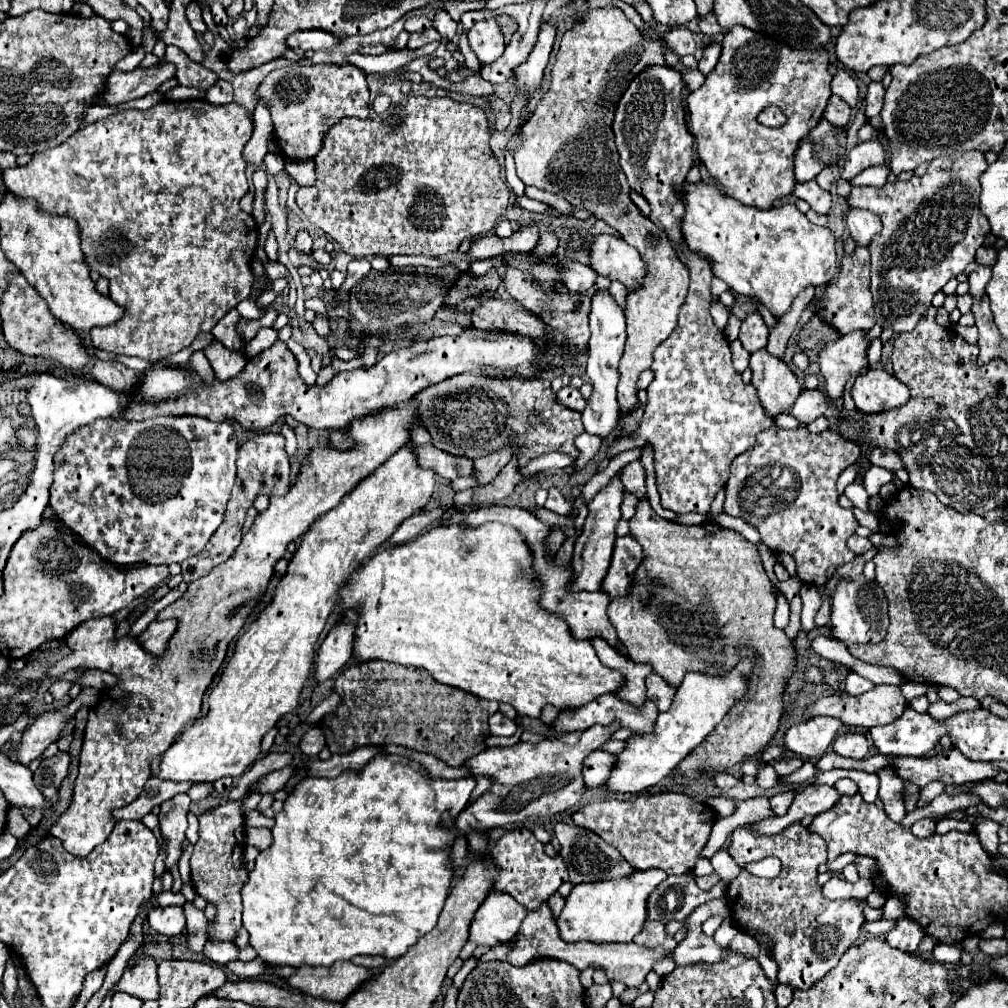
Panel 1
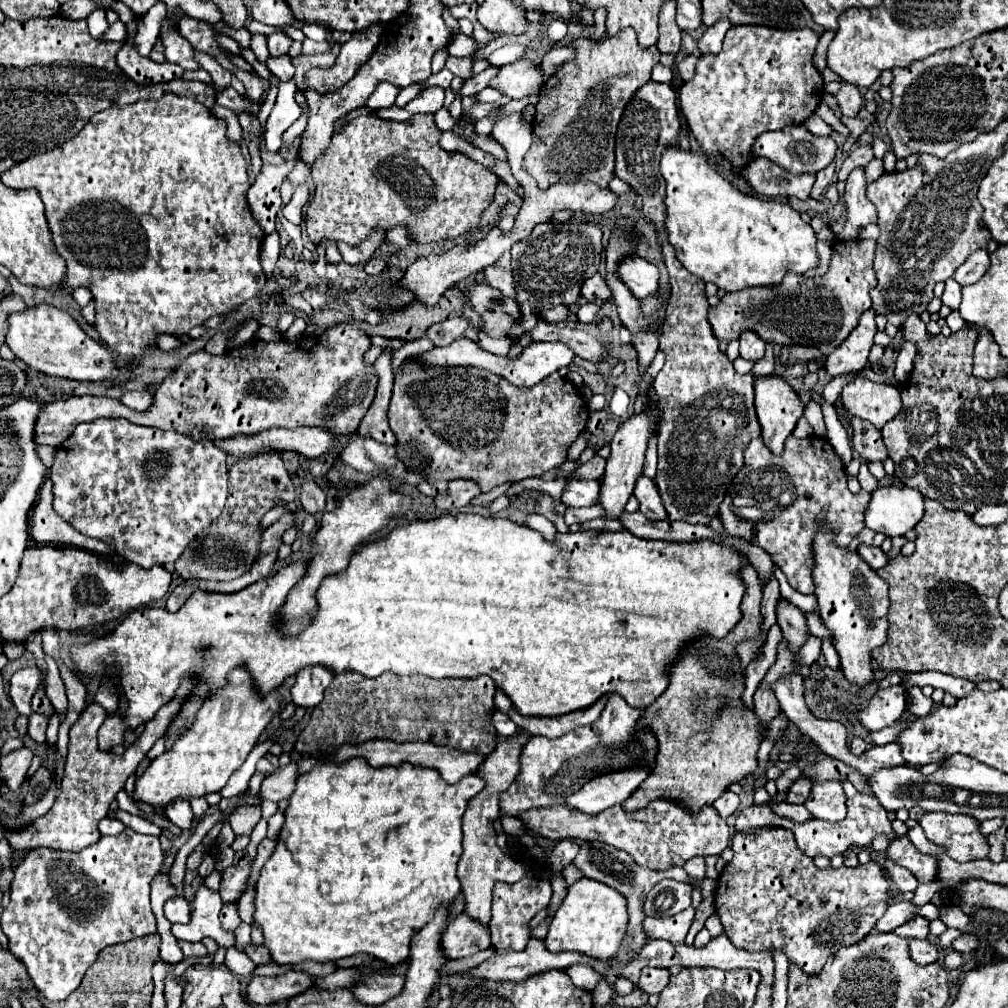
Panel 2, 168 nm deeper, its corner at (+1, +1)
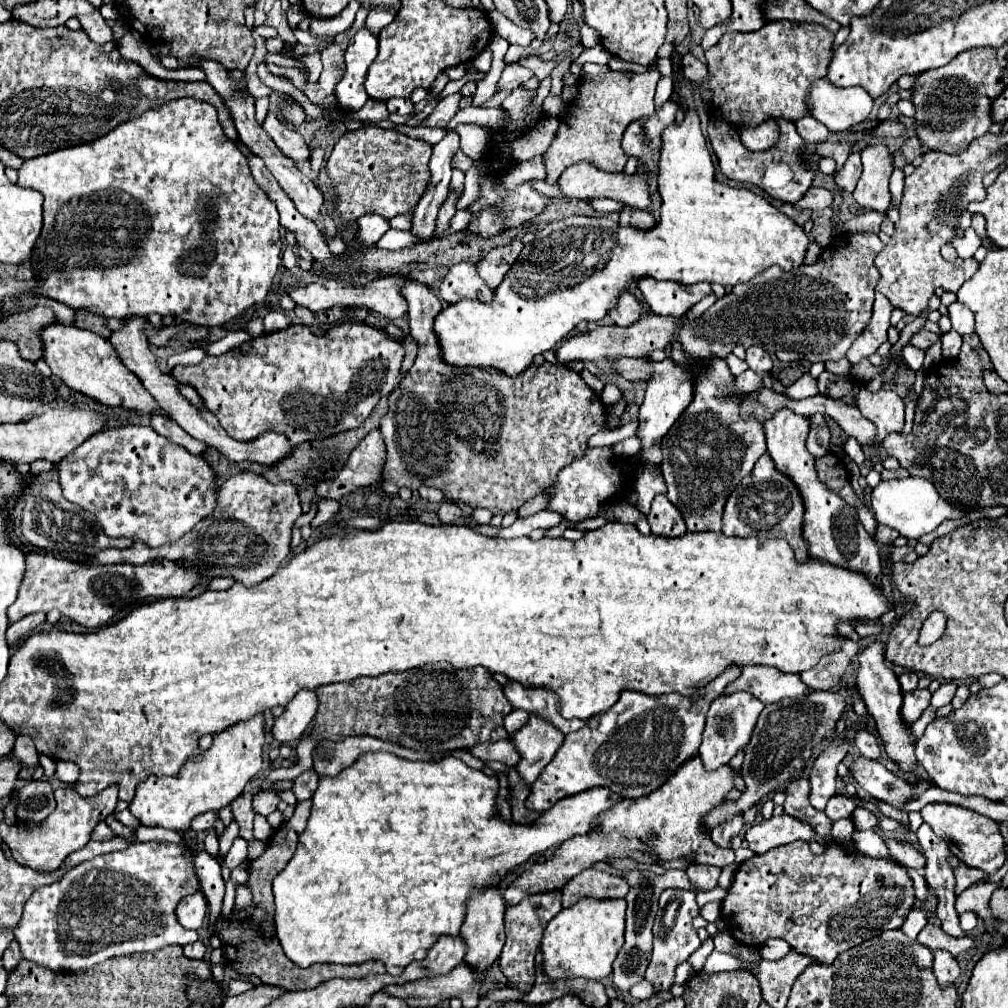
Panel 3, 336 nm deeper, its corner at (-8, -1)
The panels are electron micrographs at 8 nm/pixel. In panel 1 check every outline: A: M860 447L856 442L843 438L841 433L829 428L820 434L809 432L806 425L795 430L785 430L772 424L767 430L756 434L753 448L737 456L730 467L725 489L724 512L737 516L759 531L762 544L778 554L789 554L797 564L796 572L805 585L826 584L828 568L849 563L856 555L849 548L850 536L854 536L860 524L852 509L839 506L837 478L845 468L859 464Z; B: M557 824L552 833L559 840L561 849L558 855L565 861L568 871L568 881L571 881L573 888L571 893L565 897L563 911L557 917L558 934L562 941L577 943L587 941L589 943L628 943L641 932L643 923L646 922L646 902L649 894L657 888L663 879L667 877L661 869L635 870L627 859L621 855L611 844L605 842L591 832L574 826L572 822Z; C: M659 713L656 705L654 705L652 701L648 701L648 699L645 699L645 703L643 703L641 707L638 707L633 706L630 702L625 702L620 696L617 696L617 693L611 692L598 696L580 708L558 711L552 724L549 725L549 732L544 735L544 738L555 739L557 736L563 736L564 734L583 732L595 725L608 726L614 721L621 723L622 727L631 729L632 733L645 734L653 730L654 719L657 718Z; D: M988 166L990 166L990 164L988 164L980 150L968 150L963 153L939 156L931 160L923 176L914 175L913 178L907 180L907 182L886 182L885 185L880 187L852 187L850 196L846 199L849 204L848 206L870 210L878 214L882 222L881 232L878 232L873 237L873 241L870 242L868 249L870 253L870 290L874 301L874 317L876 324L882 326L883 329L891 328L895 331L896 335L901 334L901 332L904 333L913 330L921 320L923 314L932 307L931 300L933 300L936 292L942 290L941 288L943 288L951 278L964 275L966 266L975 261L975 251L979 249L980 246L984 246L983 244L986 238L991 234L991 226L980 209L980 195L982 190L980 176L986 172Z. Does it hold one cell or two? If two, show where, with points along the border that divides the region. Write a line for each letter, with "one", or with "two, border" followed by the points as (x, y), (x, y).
A: one
B: two, border (635, 870), (628, 876), (581, 882), (574, 885)
C: one
D: one

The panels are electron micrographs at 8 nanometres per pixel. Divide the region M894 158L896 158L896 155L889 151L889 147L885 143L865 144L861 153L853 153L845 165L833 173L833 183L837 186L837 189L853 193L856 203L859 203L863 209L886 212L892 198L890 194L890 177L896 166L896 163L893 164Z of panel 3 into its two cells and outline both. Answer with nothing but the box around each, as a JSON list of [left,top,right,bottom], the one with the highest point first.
[[853,143,896,212],[833,153,862,193]]

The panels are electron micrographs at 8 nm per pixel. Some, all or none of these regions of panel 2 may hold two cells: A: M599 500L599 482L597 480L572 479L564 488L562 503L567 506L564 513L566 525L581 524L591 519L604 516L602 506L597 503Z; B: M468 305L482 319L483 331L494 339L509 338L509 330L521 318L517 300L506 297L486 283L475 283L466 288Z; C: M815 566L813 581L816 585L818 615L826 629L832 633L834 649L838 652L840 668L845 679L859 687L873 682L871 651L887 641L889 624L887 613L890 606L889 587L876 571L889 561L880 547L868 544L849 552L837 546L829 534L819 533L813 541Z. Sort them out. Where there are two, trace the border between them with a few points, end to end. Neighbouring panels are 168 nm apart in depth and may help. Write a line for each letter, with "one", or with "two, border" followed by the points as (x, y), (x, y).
A: two, border (597, 504), (585, 507), (567, 507)
B: one
C: two, border (857, 551), (857, 554), (875, 571)

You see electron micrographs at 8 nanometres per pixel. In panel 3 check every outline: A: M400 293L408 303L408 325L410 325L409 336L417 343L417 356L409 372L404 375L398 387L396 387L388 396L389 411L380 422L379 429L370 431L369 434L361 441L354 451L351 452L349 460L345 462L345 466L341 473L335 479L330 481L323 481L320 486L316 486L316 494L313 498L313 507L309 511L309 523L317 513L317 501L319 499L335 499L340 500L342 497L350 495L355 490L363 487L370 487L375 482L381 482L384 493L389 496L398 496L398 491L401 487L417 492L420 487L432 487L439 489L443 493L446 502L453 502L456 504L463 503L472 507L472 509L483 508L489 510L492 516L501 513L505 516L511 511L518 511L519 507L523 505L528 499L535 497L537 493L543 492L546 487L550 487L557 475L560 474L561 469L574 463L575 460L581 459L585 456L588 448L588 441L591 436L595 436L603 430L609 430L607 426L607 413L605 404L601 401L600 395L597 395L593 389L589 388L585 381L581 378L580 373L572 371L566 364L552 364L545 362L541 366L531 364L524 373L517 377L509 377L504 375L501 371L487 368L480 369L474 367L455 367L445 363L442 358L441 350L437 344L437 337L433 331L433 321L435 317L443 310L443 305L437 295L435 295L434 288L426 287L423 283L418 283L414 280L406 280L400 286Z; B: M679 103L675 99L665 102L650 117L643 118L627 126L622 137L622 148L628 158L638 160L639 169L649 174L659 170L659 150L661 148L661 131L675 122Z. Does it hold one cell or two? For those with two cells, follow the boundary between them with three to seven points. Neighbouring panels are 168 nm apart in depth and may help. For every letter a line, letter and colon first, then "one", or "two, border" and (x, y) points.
A: two, border (379, 428), (385, 447), (385, 459), (381, 468), (381, 481)
B: one

